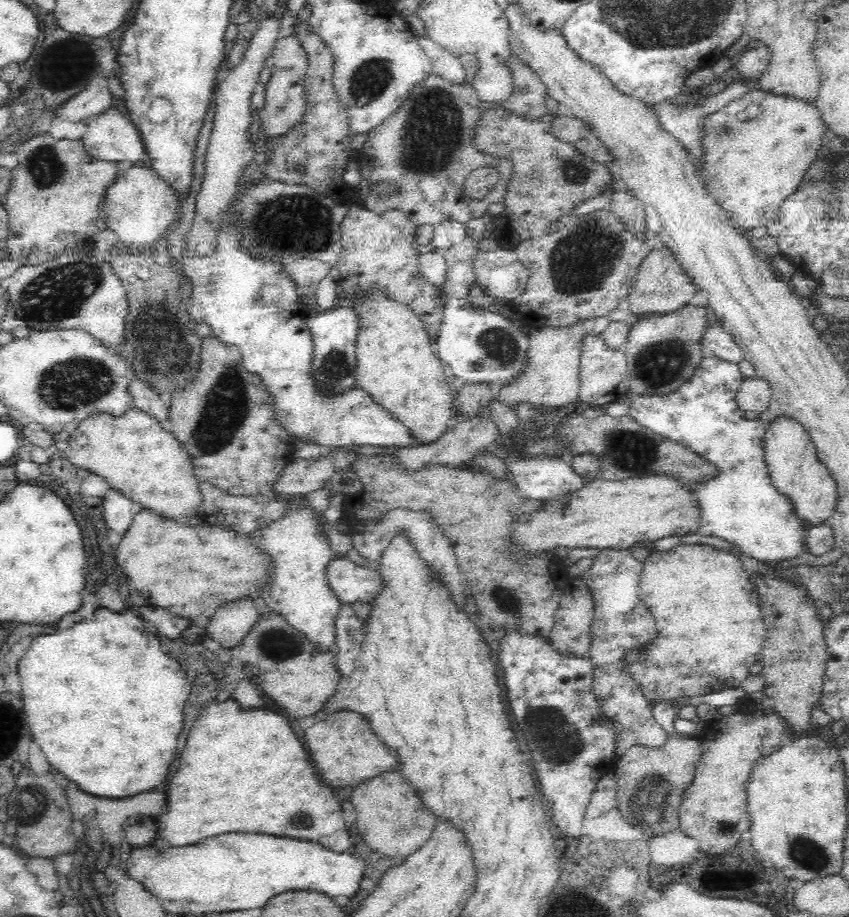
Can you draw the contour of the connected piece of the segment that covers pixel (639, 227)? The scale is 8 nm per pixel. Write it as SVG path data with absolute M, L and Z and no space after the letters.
M619 188L615 191L610 199L608 208L634 234L644 234L647 231L642 203L627 192L626 189Z

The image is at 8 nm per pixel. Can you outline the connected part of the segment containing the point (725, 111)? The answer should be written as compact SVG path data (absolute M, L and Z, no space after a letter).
M754 85L748 94L731 100L702 120L698 173L706 192L728 213L731 225L737 231L746 233L758 226L768 228L776 221L780 205L798 188L804 172L812 164L820 148L824 127L825 123L813 104L787 96L774 96Z

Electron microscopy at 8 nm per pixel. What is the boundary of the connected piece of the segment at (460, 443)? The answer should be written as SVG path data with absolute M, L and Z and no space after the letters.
M489 402L473 415L460 416L459 422L456 422L450 430L442 434L442 438L438 438L436 442L428 445L417 444L416 446L398 447L395 454L406 469L414 469L414 471L421 469L426 463L465 467L477 450L494 448L499 442L498 436L500 433L498 433L496 423L492 422L492 407L490 407Z

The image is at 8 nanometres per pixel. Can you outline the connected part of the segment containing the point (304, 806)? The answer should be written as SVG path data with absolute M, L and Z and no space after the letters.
M234 699L230 702L208 704L208 710L200 710L200 718L194 722L186 750L182 754L180 770L174 774L174 784L170 786L168 812L156 820L158 833L170 846L192 846L200 840L240 832L240 834L268 834L268 836L290 836L300 840L320 842L332 852L346 852L350 834L342 820L340 804L332 798L332 790L322 786L314 768L310 766L302 744L296 740L288 722L274 712L266 710L240 710Z

